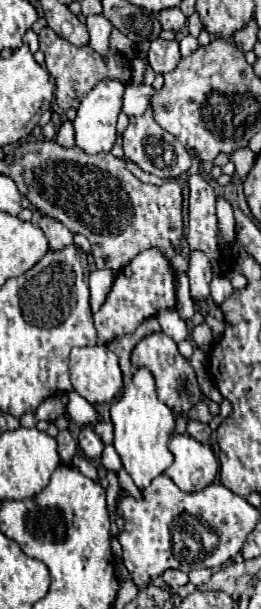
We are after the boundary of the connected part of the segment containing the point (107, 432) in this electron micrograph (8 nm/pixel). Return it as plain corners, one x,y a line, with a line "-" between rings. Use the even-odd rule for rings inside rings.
98,421
98,423
94,425
94,429
96,429
96,435
98,435
106,445
112,443
112,439
114,439
114,429
112,429
110,423
106,423
106,421

